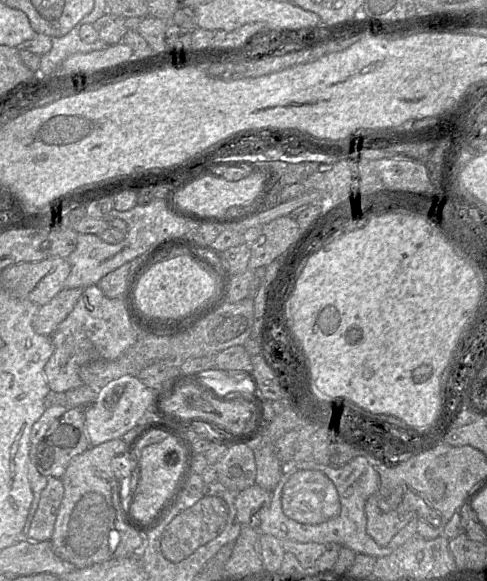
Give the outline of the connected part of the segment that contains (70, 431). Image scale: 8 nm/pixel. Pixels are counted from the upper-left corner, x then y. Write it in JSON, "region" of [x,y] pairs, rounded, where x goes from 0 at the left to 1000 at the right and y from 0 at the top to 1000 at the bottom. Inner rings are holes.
{"region":[[[140,702],[78,764],[74,806],[92,821],[125,824],[144,793],[183,769],[172,702]]]}

